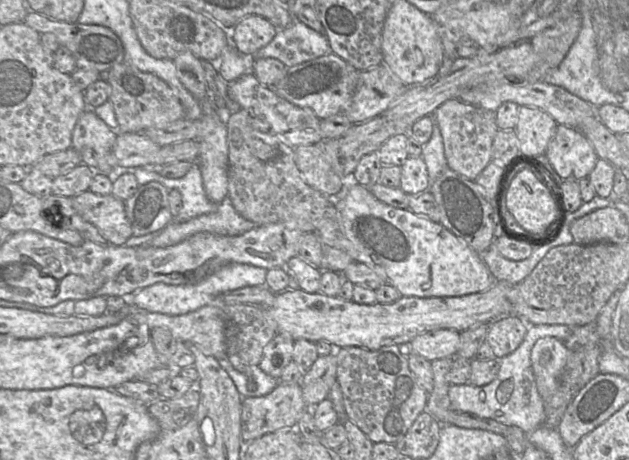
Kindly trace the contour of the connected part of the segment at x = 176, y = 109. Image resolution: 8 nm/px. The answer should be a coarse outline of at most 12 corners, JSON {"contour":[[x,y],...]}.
{"contour":[[122,62],[102,77],[117,132],[185,118],[175,91]]}

